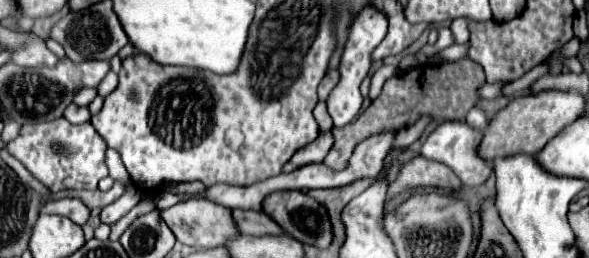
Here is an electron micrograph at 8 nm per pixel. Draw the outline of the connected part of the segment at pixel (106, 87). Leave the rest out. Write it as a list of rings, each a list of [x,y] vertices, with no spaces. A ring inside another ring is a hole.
[[[110,71],[110,73],[102,79],[102,83],[96,87],[96,89],[98,89],[98,95],[100,95],[100,97],[106,97],[108,93],[112,93],[112,91],[114,91],[114,87],[116,87],[116,85],[118,85],[118,75]]]

